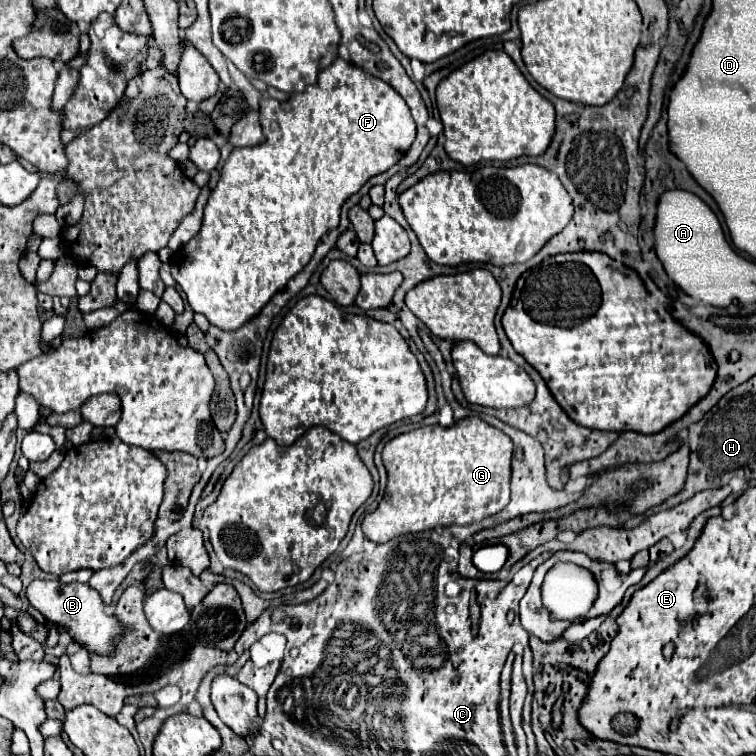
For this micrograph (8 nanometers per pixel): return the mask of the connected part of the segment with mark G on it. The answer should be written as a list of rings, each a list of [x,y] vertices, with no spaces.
[[[467,416],[463,420],[457,420],[453,426],[447,428],[433,424],[399,434],[397,438],[389,440],[383,448],[383,464],[387,468],[389,480],[379,506],[363,518],[361,526],[365,536],[381,544],[401,534],[423,532],[435,526],[471,524],[491,514],[497,514],[509,504],[511,456],[513,456],[511,438],[477,416]]]

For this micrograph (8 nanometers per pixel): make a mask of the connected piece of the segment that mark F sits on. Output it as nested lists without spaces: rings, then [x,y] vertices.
[[[341,56],[319,72],[317,84],[307,86],[305,92],[293,92],[283,102],[269,96],[261,98],[259,122],[265,142],[255,148],[233,148],[221,168],[217,188],[207,200],[201,230],[169,260],[171,274],[183,288],[193,312],[205,314],[213,326],[223,330],[237,330],[257,316],[271,296],[283,290],[311,260],[321,236],[339,226],[343,202],[371,176],[389,170],[401,160],[415,140],[415,122],[403,98],[389,84],[367,76],[367,72]]]

